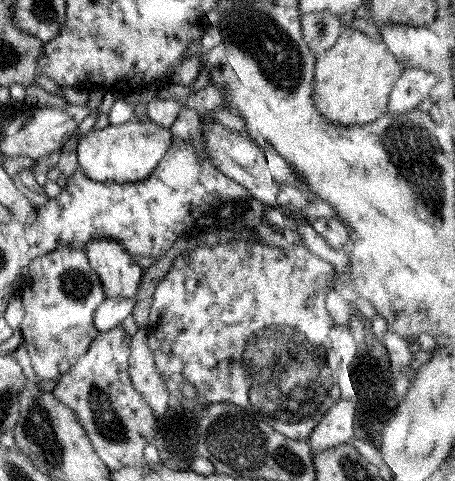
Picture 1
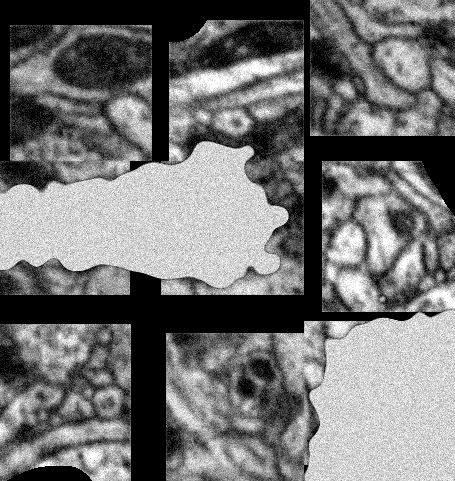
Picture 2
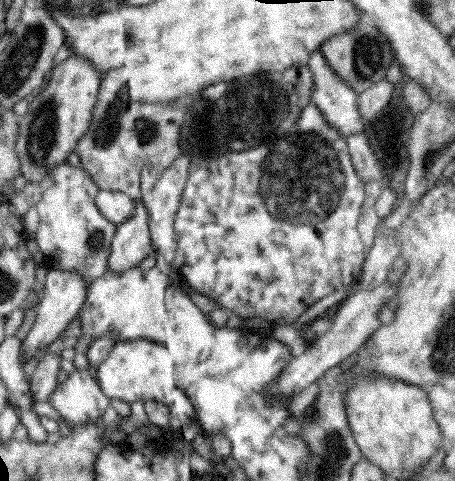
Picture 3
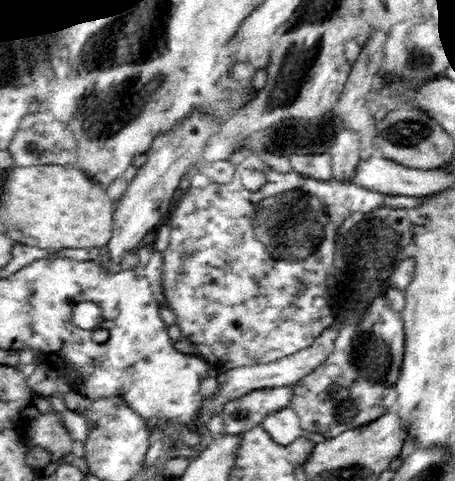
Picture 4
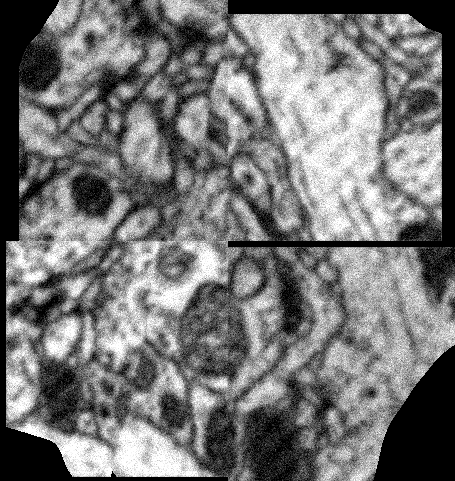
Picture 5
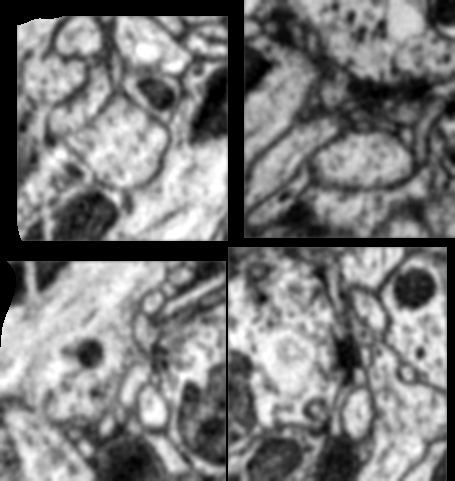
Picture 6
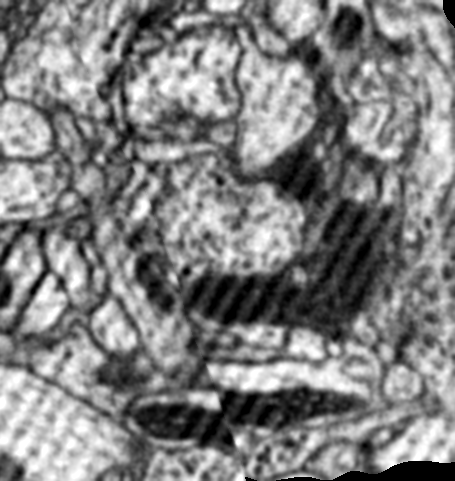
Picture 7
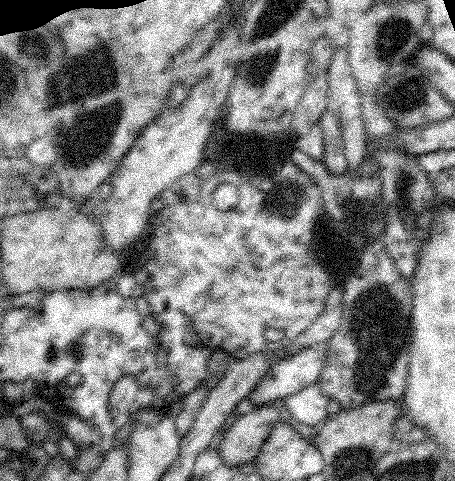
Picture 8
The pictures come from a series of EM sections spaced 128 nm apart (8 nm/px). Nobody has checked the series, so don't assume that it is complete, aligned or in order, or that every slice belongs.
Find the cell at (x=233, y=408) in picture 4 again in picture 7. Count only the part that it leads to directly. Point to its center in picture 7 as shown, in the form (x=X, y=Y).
(x=110, y=326)

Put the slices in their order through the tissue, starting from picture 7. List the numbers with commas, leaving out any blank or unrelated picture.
7, 2, 8, 4, 3, 1, 6, 5

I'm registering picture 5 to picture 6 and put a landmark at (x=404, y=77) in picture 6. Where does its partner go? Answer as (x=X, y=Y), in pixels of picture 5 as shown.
(x=206, y=28)

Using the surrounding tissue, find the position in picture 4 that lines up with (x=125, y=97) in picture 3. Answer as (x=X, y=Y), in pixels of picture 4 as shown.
(x=378, y=379)

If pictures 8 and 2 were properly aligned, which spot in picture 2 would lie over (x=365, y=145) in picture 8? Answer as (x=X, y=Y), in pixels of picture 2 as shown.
(x=231, y=78)

